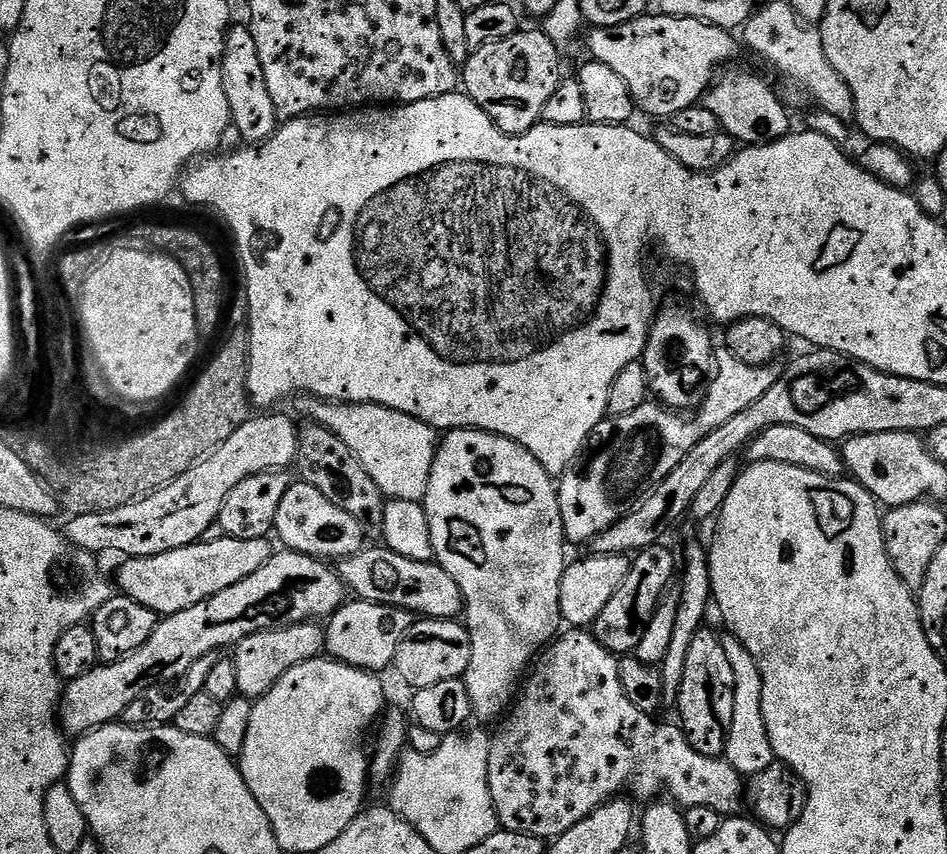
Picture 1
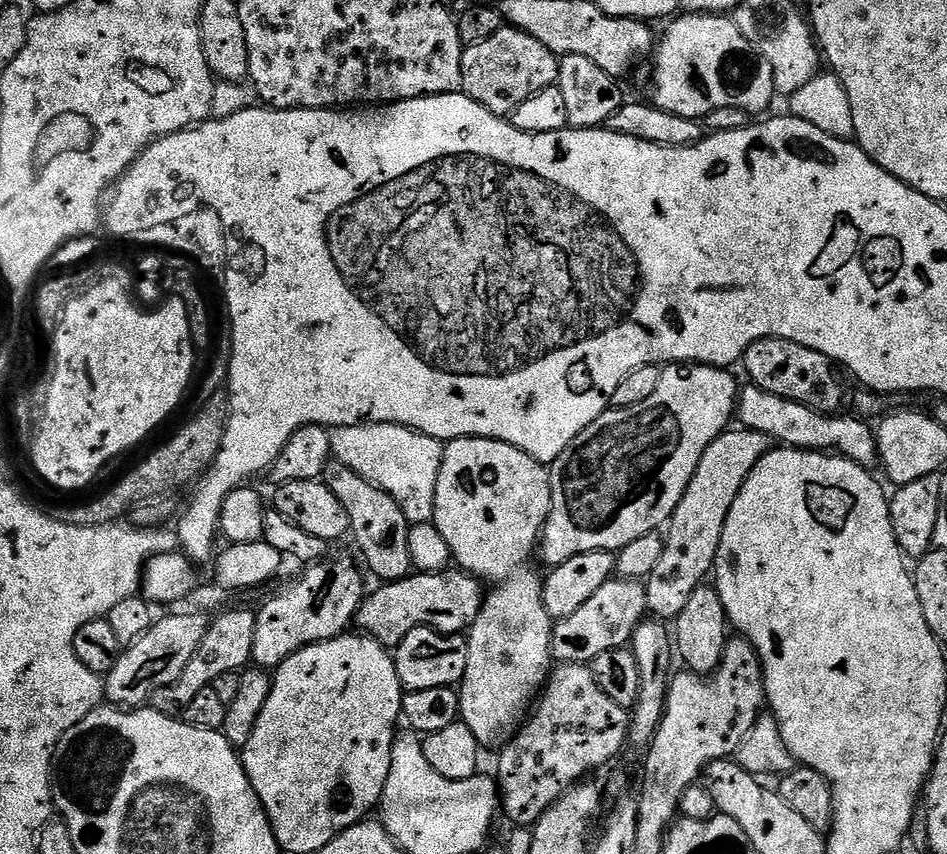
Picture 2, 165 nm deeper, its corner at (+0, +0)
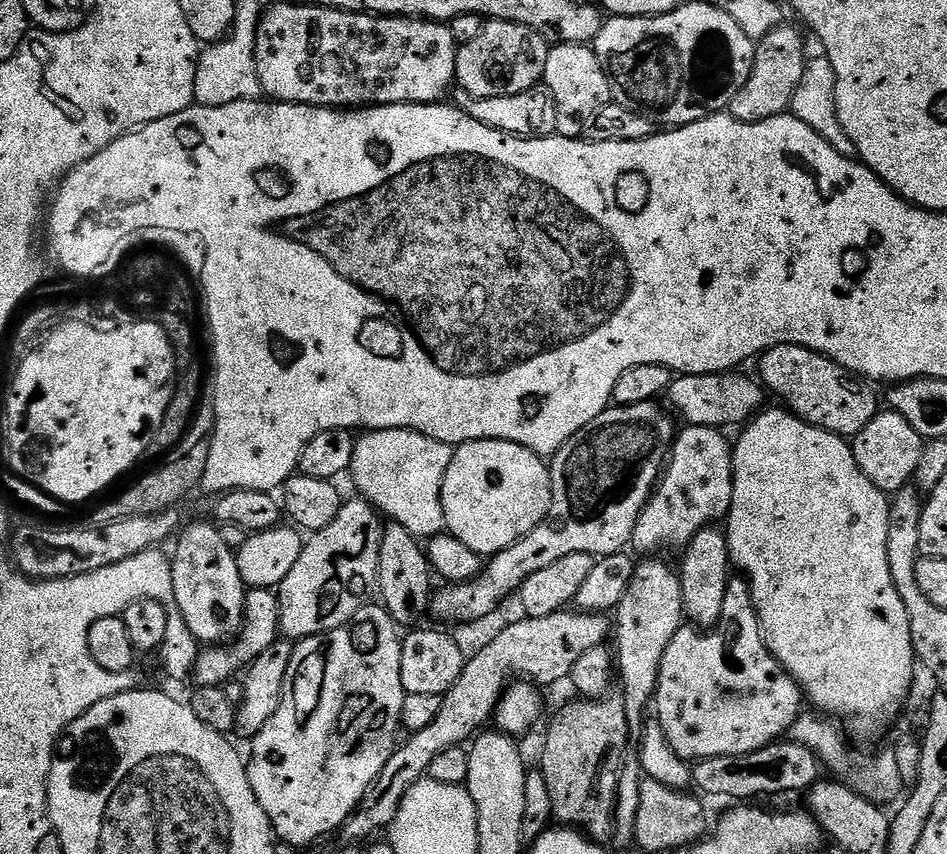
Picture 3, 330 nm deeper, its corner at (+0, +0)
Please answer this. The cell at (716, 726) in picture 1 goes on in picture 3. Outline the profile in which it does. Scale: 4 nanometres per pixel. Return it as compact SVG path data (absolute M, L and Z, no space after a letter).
M719 527L703 528L693 538L683 553L684 561L678 564L684 615L695 627L711 630L722 618L722 606L726 602L726 590L730 579L730 557L728 555L728 537Z

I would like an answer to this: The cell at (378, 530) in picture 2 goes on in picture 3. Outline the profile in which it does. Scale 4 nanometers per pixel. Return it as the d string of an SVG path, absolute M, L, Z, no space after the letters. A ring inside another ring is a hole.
M389 523L384 529L382 546L378 554L378 596L383 607L387 608L392 619L404 630L412 630L421 623L420 619L430 612L434 595L434 573L428 563L428 553L421 541L411 536L407 530L397 524ZM384 599L384 600L383 600ZM417 623L417 624L416 624Z

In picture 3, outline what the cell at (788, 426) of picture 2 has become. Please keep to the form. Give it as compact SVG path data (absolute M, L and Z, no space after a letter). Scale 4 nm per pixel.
M740 374L715 376L677 375L666 393L667 407L688 426L706 426L728 430L731 424L743 426L765 407L766 392L755 379Z

